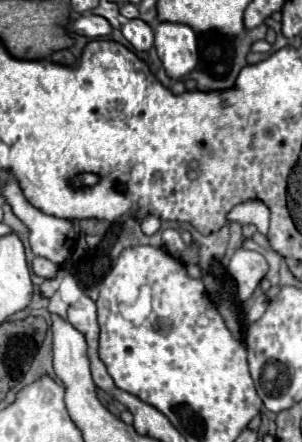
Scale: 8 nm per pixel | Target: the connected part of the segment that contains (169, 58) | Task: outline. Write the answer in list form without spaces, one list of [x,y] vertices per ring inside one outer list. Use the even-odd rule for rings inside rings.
[[[159,22],[155,26],[155,48],[171,78],[181,78],[199,64],[197,32],[187,24]]]

